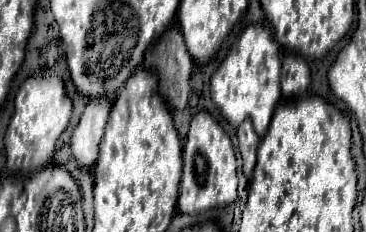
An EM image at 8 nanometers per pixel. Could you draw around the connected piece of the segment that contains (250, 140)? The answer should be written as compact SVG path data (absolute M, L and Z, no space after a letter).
M245 119L239 127L237 127L237 139L239 139L239 153L243 159L243 175L247 179L251 179L253 167L255 167L255 155L257 155L257 145L259 145L259 137L253 131L253 125L249 119Z

